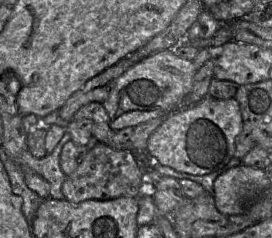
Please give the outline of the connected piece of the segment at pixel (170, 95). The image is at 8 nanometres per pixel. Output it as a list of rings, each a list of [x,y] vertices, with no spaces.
[[[172,49],[159,51],[132,65],[115,81],[109,97],[102,103],[111,129],[119,131],[128,126],[136,127],[180,109],[183,99],[192,90],[196,72],[193,61],[178,57]]]

